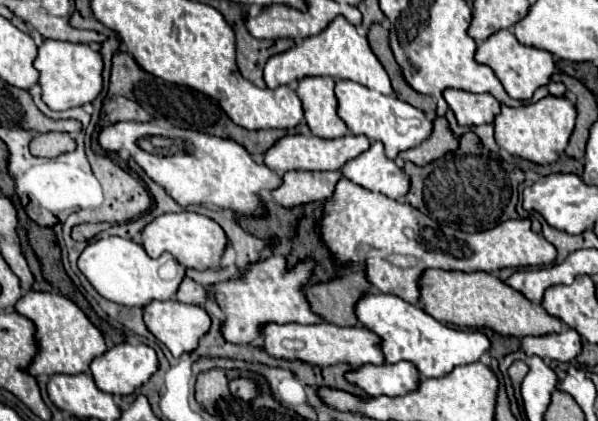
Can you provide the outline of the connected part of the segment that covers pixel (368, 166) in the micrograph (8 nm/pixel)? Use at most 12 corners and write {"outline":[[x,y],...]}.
{"outline":[[379,141],[341,173],[369,191],[403,199],[411,185]]}

